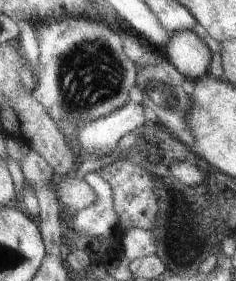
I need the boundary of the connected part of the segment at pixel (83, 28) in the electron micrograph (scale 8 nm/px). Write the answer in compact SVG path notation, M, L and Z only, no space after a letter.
M91 16L39 22L35 30L40 55L34 97L45 106L70 145L71 140L77 141L79 126L126 105L138 67L124 53L117 31Z

